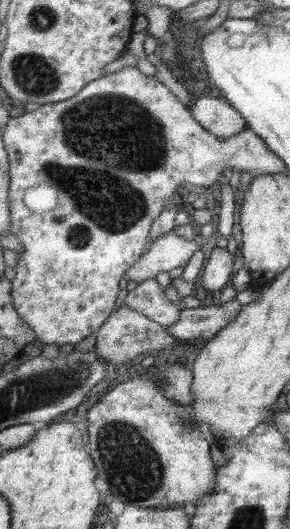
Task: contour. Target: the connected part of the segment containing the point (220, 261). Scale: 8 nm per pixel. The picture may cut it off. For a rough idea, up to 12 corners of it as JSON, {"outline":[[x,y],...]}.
{"outline":[[215,247],[203,267],[201,287],[214,293],[231,275],[233,254]]}

